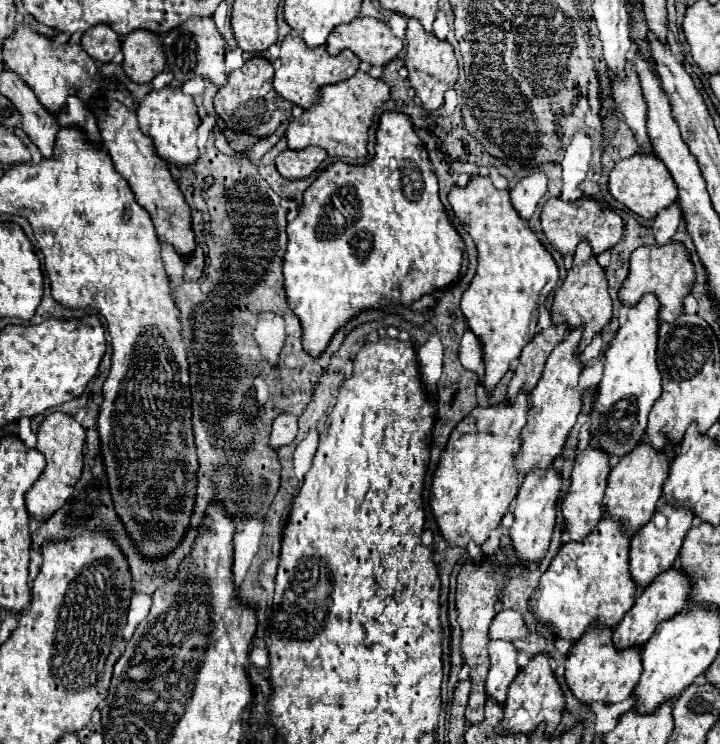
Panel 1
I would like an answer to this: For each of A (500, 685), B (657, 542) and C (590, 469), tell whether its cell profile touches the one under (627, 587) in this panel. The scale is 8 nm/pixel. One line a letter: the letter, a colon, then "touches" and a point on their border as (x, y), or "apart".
A: apart
B: touches (629, 565)
C: touches (589, 531)

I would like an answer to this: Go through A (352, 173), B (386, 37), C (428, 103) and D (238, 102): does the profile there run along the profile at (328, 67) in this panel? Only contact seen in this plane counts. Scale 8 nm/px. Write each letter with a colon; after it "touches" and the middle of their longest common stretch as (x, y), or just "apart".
A: apart
B: touches (341, 51)
C: apart
D: touches (278, 93)

